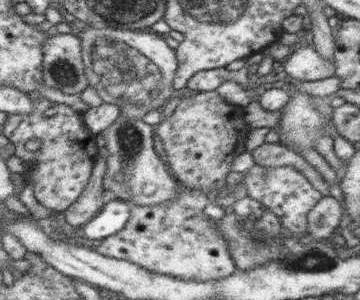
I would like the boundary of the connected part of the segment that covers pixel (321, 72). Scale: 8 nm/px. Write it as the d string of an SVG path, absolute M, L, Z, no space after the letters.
M302 42L286 58L284 71L290 81L319 81L335 75L334 60L320 56L314 45Z

